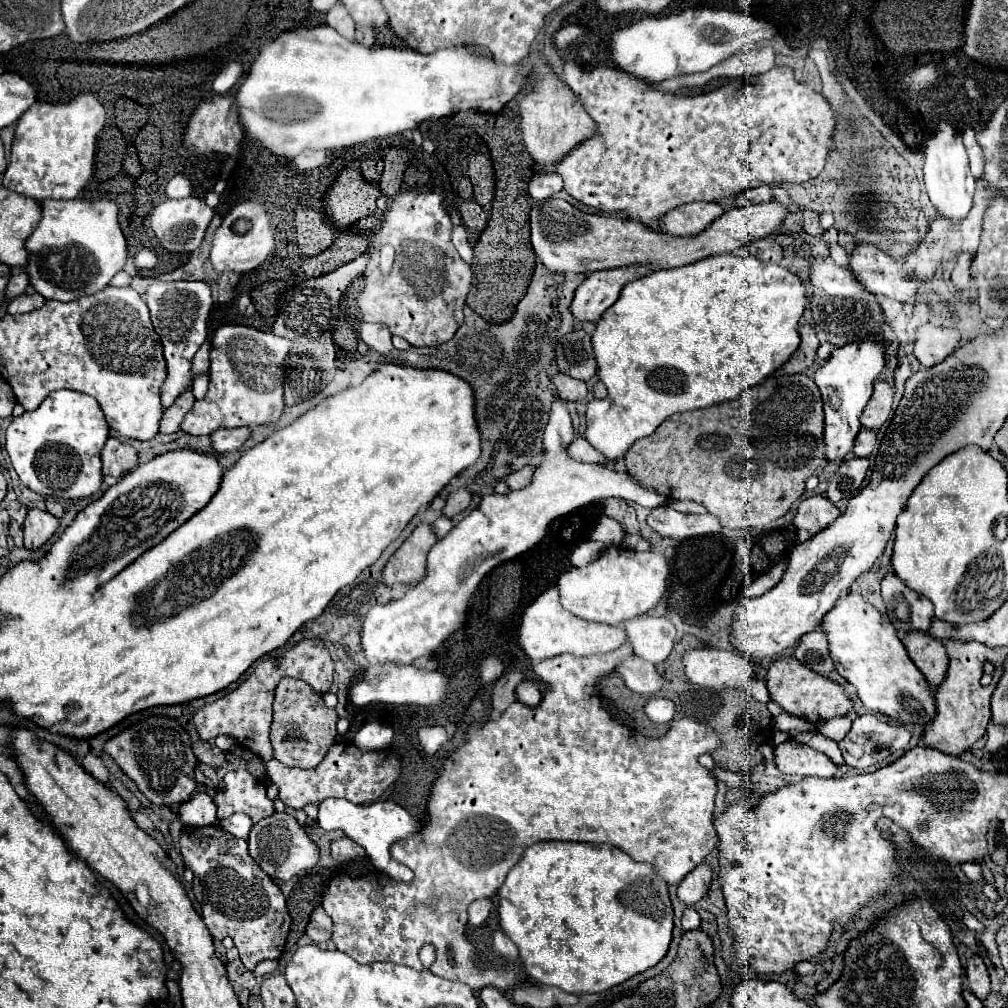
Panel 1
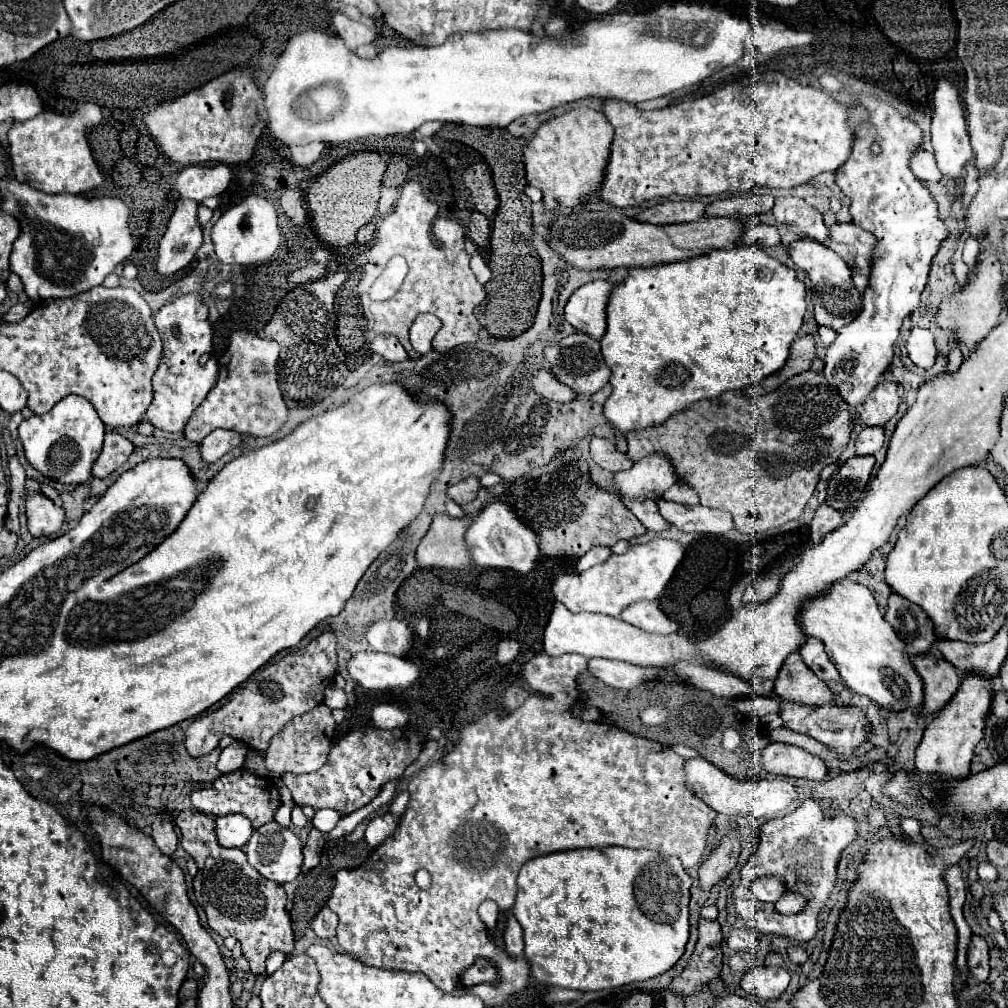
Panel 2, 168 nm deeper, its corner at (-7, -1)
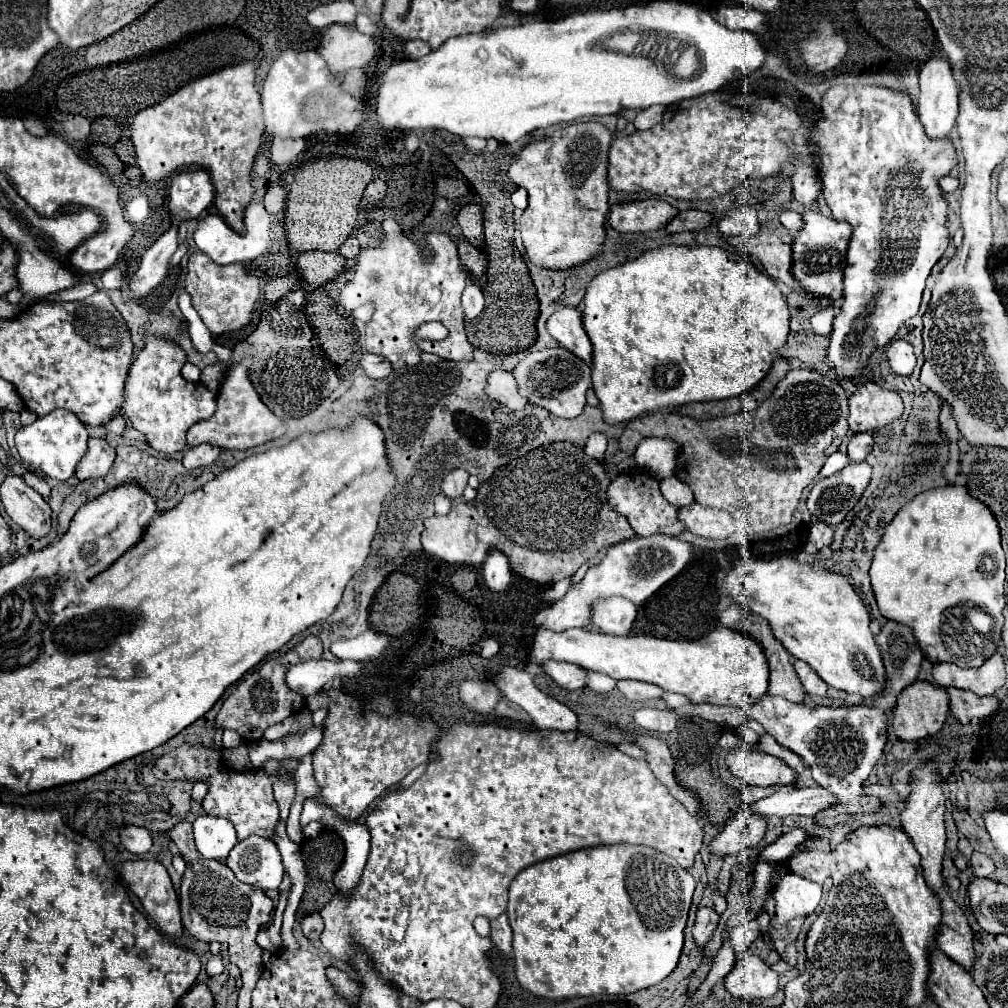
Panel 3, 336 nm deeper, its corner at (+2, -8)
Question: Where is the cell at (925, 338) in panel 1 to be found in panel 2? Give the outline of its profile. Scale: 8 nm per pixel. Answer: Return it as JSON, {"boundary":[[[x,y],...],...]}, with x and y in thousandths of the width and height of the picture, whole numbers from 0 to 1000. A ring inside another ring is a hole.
{"boundary":[[[911,323],[905,325],[903,335],[899,339],[899,347],[901,347],[901,355],[905,357],[907,363],[913,363],[917,367],[925,365],[925,361],[929,357],[929,345],[927,345],[923,327],[917,327]]]}

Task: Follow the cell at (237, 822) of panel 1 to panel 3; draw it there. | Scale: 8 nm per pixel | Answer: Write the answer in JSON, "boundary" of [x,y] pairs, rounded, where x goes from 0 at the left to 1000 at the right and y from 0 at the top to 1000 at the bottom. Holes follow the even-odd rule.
{"boundary":[[[199,809],[191,814],[191,828],[195,842],[203,852],[223,854],[227,844],[235,838],[231,816],[227,816],[225,813]]]}

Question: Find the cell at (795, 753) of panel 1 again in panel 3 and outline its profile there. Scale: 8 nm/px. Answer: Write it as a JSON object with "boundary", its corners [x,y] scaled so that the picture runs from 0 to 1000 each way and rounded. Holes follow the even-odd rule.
{"boundary":[[[725,745],[721,749],[721,761],[741,779],[783,779],[791,775],[791,767],[775,753],[757,745]]]}

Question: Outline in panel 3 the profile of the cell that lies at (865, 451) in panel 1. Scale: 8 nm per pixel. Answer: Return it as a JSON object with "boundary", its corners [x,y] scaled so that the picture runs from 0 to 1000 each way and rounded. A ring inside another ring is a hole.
{"boundary":[[[848,430],[840,441],[840,451],[844,457],[856,457],[862,451],[862,445],[866,441],[866,434],[858,430]]]}

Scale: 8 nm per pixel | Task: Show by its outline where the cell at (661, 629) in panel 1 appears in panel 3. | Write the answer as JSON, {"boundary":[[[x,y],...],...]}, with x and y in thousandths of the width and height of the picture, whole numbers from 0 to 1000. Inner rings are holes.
{"boundary":[[[606,592],[590,598],[588,618],[604,630],[624,630],[632,612],[632,602],[624,594]]]}

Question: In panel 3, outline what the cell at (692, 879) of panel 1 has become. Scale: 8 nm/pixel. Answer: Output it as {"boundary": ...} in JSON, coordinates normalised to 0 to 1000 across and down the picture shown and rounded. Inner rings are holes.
{"boundary":[[[735,801],[733,807],[719,816],[719,820],[703,836],[705,848],[721,850],[731,848],[741,840],[749,840],[761,822],[761,814],[749,809],[743,801]]]}

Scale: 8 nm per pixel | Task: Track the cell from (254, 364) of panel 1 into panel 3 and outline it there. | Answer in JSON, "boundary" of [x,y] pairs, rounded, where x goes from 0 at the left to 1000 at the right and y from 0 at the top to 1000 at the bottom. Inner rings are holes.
{"boundary":[[[243,354],[235,362],[227,364],[223,370],[223,378],[215,390],[215,408],[211,410],[211,416],[203,416],[195,422],[191,422],[186,428],[186,441],[197,441],[207,439],[221,445],[247,445],[259,439],[265,439],[269,436],[275,436],[283,430],[283,422],[279,416],[275,416],[263,400],[259,400],[259,394],[255,394],[253,384],[247,376],[247,360],[251,360],[251,354]]]}

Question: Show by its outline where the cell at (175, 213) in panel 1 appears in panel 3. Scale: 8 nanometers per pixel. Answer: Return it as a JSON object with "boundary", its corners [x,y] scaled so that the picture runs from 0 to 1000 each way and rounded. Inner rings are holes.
{"boundary":[[[176,225],[164,229],[140,255],[132,277],[122,283],[122,297],[138,297],[160,283],[168,271],[168,259],[176,249]]]}

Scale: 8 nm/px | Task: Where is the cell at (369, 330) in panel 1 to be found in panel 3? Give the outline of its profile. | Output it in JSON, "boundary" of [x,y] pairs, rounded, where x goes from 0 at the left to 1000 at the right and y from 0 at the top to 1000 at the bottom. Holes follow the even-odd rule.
{"boundary":[[[360,350],[358,364],[360,364],[362,372],[366,372],[370,376],[382,376],[390,368],[390,364],[384,356],[378,356],[378,352],[370,352],[370,350]]]}

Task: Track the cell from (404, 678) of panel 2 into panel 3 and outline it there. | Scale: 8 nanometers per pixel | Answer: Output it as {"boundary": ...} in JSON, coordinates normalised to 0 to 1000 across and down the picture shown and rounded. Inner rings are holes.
{"boundary":[[[309,654],[287,664],[285,680],[291,686],[307,691],[318,686],[330,674],[356,674],[358,670],[360,670],[360,658],[350,654],[336,654],[336,656]]]}

